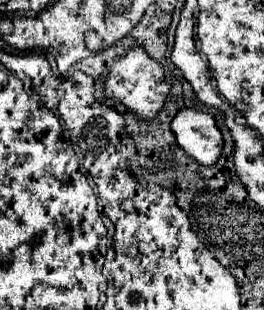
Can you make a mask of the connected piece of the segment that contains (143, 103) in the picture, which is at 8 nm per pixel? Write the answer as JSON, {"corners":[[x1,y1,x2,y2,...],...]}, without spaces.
{"corners":[[131,47,127,55,123,55,119,61,113,63,113,67,105,79,103,97,115,99,117,103,125,105,127,111,133,113,137,119,151,121,163,109,169,91,171,91,171,85,165,79,163,65,153,61,141,47]]}

